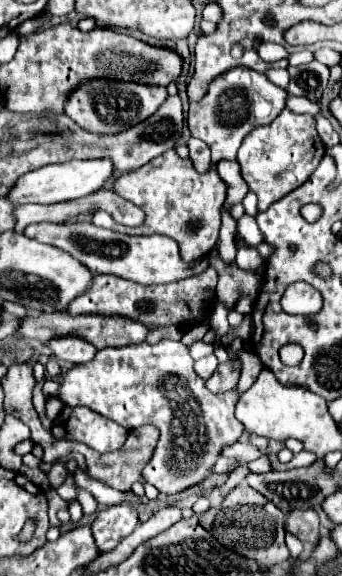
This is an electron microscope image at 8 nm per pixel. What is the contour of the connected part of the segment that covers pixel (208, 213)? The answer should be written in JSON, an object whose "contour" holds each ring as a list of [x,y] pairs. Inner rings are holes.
{"contour":[[[168,150],[166,154],[156,156],[148,164],[144,164],[142,168],[118,176],[112,190],[124,200],[142,208],[146,220],[140,228],[134,230],[116,224],[112,218],[108,218],[108,212],[96,210],[92,216],[92,222],[96,226],[116,230],[120,234],[130,234],[130,236],[140,236],[140,234],[170,236],[178,242],[182,260],[186,262],[194,262],[198,258],[208,256],[210,250],[216,246],[218,230],[222,224],[218,210],[222,208],[222,202],[226,198],[226,184],[222,182],[214,166],[206,174],[198,174],[190,158],[180,158],[176,150]]]}

